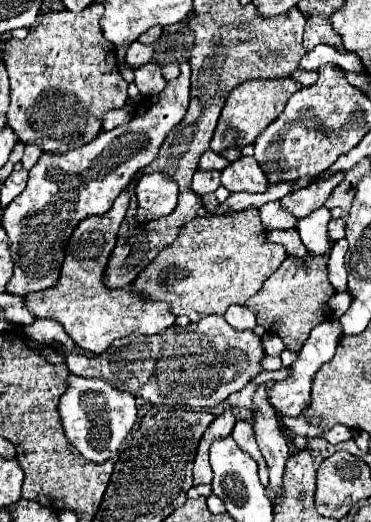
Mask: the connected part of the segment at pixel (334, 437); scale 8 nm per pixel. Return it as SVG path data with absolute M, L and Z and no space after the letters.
M336 424L328 434L324 434L324 438L326 438L330 444L338 444L338 442L350 440L350 436L354 436L354 432L350 432L350 428L346 428L346 426L342 426L342 424Z

